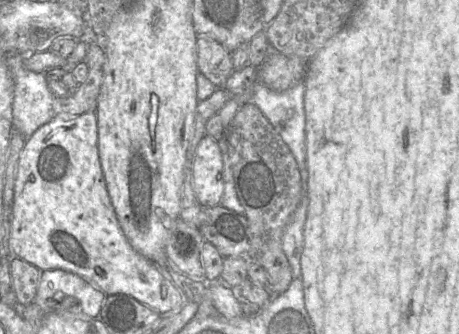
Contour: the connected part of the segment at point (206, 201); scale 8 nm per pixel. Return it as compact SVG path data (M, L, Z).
M209 136L202 138L195 152L192 188L203 208L220 204L224 192L223 160L218 142Z

